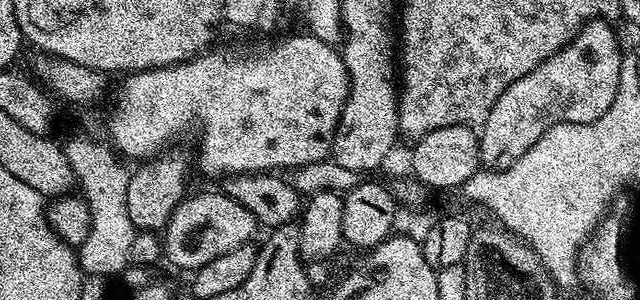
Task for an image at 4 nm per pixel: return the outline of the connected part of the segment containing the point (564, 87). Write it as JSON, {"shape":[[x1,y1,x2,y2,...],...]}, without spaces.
{"shape":[[600,18,590,20,583,29,576,34,557,54,553,54,549,60,541,62,525,78,517,78,516,84,510,84,493,102,485,123,478,129,479,138,479,163,484,169,492,169,494,166,506,166,517,162,521,154,543,133,548,132,552,124,588,124,597,122,601,114,609,106,613,106,615,86,621,82,621,58,624,49,619,49,619,40,615,32,607,28,608,21]]}

